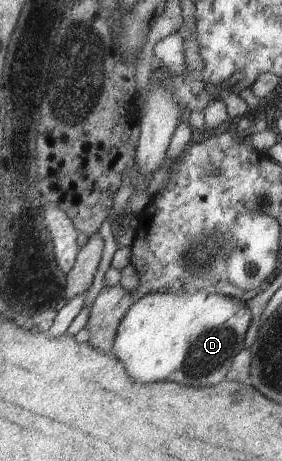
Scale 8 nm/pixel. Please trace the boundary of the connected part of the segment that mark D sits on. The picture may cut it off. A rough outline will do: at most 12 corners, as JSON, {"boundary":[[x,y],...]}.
{"boundary":[[149,293],[113,350],[139,384],[225,380],[245,301]]}

